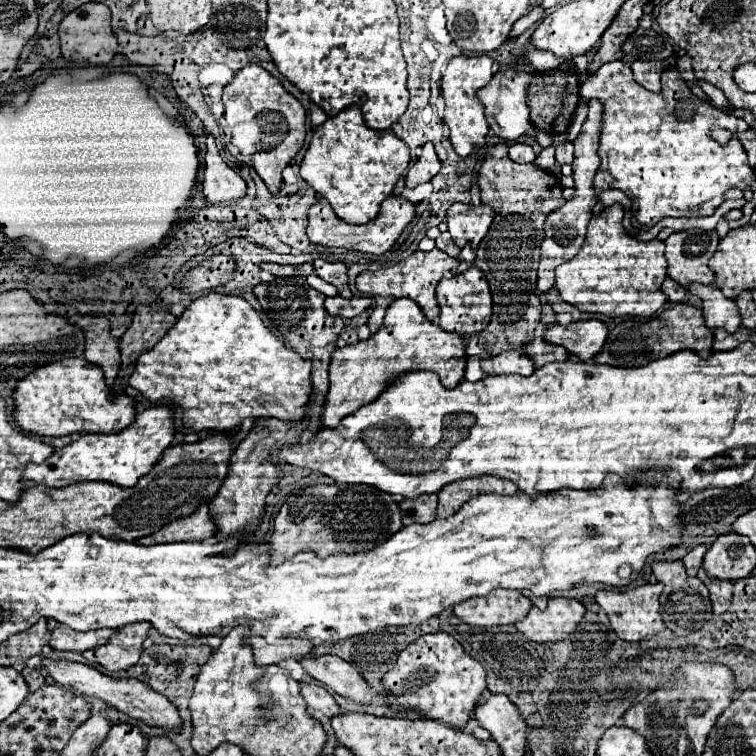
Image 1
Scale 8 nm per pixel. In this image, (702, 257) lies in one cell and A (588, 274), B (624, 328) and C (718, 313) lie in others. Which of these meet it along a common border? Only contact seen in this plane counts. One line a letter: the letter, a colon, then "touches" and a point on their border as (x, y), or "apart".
A: touches (665, 259)
B: apart
C: touches (700, 283)

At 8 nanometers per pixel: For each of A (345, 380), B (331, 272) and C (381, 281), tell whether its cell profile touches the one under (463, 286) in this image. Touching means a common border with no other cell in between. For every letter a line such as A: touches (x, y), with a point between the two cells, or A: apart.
A: touches (449, 331)
B: apart
C: touches (435, 293)

